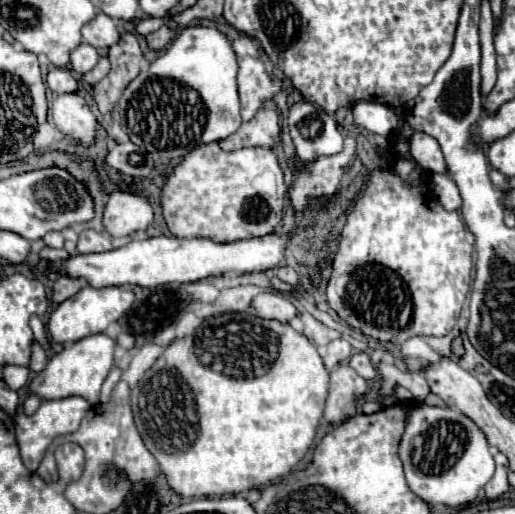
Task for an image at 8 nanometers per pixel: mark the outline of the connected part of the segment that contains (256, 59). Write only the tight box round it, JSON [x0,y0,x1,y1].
[233,36,285,122]

